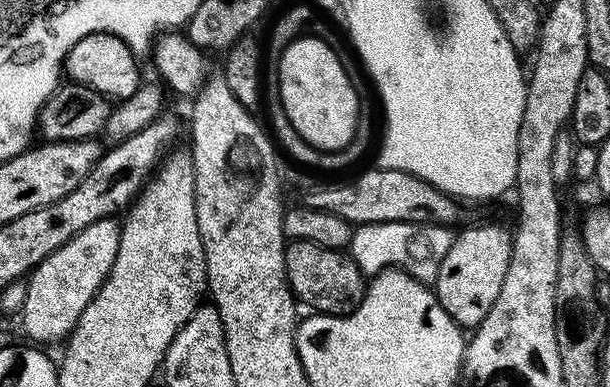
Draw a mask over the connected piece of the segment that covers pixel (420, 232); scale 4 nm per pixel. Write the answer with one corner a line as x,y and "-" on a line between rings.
379,223
378,225
358,225
354,228
353,237
347,246
348,252
366,278
372,279
384,269
401,269
410,273
422,283
436,282
439,263
451,247
455,233
452,228
432,223

